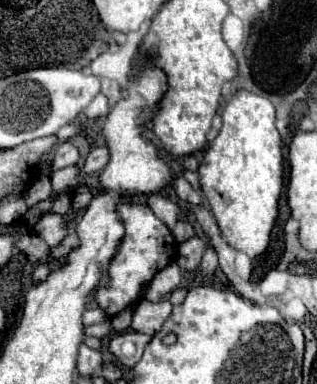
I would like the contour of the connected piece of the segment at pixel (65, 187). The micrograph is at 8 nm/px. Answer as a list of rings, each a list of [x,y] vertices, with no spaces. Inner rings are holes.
[[[69,165],[65,169],[59,169],[51,175],[51,185],[53,185],[53,199],[57,199],[59,191],[73,191],[79,183],[77,183],[77,175],[79,169],[77,165]]]

